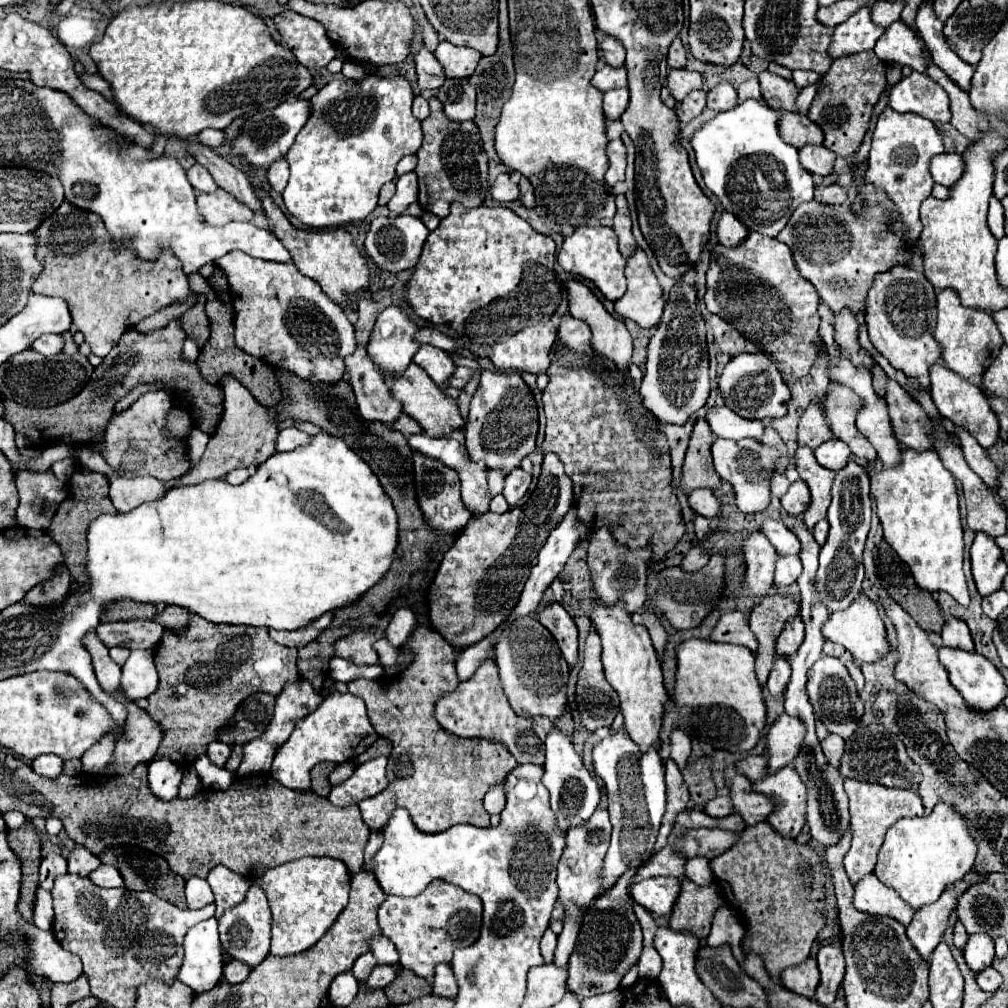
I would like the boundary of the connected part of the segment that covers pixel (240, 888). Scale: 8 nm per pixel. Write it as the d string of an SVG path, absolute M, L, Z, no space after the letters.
M222 865L212 869L206 881L216 897L216 919L220 919L226 909L238 905L250 887L244 877L240 877L238 873L230 873L230 869Z

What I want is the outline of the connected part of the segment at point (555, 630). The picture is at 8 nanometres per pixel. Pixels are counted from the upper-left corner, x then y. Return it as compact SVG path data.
M552 603L538 613L538 621L546 629L550 629L550 633L554 635L562 649L564 659L568 661L570 667L574 667L578 661L578 631L574 619L564 611L562 605Z

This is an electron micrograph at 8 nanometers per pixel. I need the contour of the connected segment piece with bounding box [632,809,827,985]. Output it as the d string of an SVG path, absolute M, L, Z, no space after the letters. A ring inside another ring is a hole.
M684 809L684 813L678 813L674 829L668 837L666 847L662 847L658 853L654 853L634 875L634 883L644 881L648 877L672 876L681 878L685 874L686 859L675 851L675 844L678 841L682 825L687 829L718 827L726 831L738 831L742 837L740 841L722 853L720 857L710 861L710 867L716 877L716 885L726 897L726 901L736 907L746 923L746 939L742 943L744 953L756 953L762 957L764 967L768 975L782 985L780 973L786 967L792 967L798 961L804 961L810 955L810 945L818 937L820 929L827 922L826 905L824 905L824 883L826 883L826 873L824 873L824 863L820 855L810 847L802 845L792 837L784 837L772 829L770 823L762 821L754 827L746 825L744 819L734 813L722 819L710 817L704 811L698 809ZM810 885L816 885L818 895L810 895Z

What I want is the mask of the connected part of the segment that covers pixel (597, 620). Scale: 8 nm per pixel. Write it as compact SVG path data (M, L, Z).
M590 591L582 599L582 607L588 611L588 617L592 619L596 631L600 633L602 647L604 647L602 663L604 663L606 679L620 695L620 709L624 715L626 733L640 747L642 753L646 753L646 749L650 747L660 749L660 729L662 729L664 703L668 701L668 693L662 683L660 661L656 657L646 627L634 625L630 615L624 611L620 603L614 607L598 605L598 601L594 599L594 591Z

